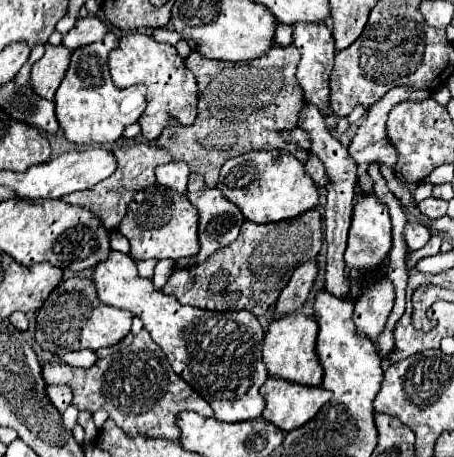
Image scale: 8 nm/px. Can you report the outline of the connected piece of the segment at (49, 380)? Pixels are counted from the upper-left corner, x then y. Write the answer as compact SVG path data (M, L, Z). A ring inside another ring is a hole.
M143 329L133 343L123 351L123 355L111 355L99 359L89 369L77 369L67 363L43 363L45 385L67 385L73 391L73 407L79 411L95 413L105 409L109 417L129 435L129 437L161 437L179 439L179 429L175 425L175 415L179 411L195 411L203 417L213 417L211 405L197 395L175 371L171 369L163 351L151 341L149 333Z

